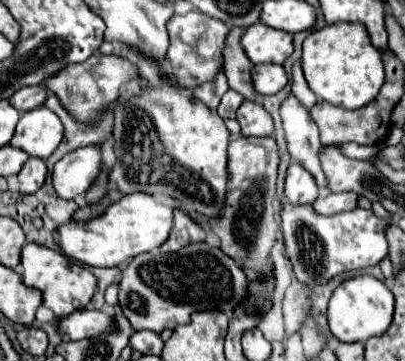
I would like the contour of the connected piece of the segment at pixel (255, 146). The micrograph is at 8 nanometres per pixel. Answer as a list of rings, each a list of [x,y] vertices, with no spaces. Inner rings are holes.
[[[236,137],[230,141],[228,147],[228,197],[226,197],[226,209],[220,219],[212,219],[208,225],[210,229],[222,239],[222,251],[232,257],[246,273],[254,273],[260,277],[270,275],[270,249],[276,239],[278,223],[276,223],[276,209],[274,209],[274,197],[276,197],[276,177],[278,177],[278,145],[274,137]]]

